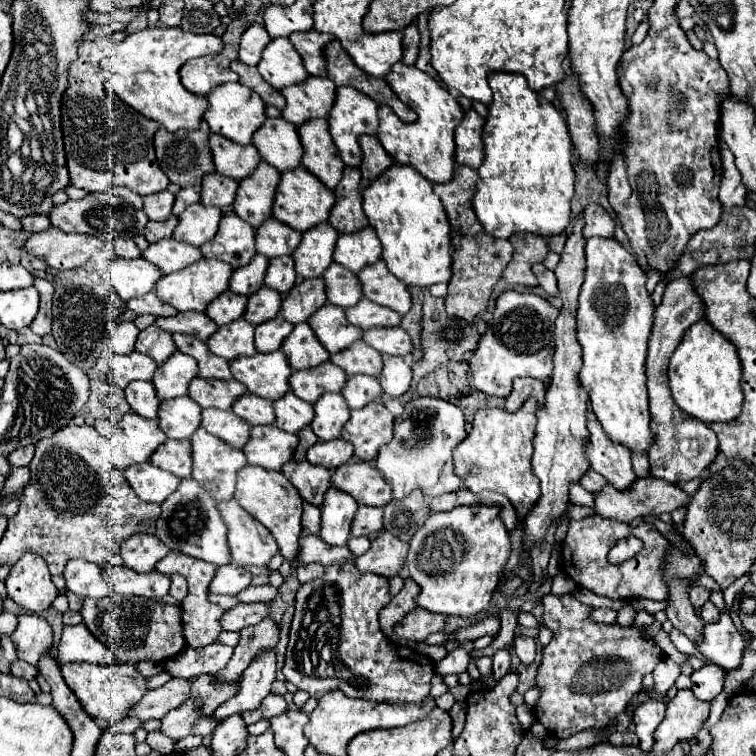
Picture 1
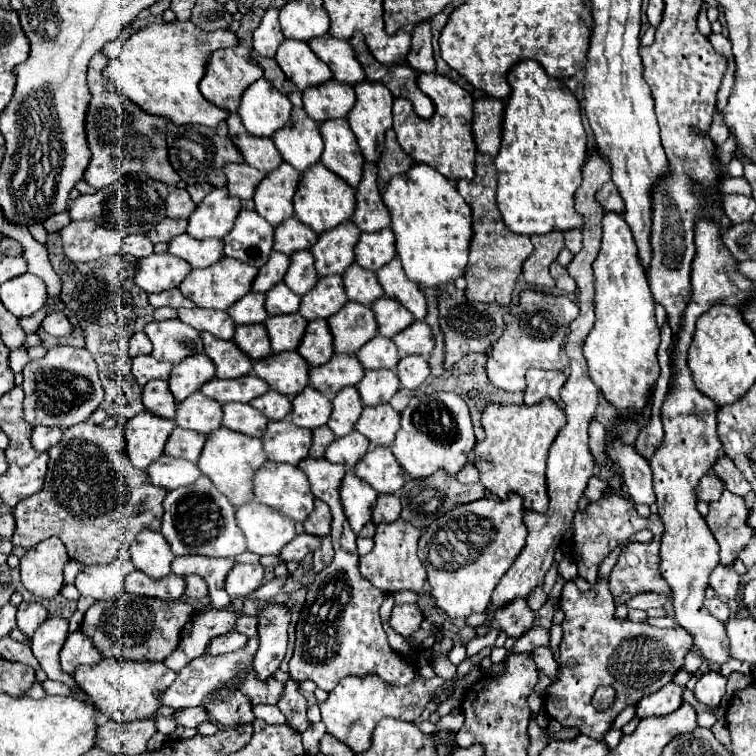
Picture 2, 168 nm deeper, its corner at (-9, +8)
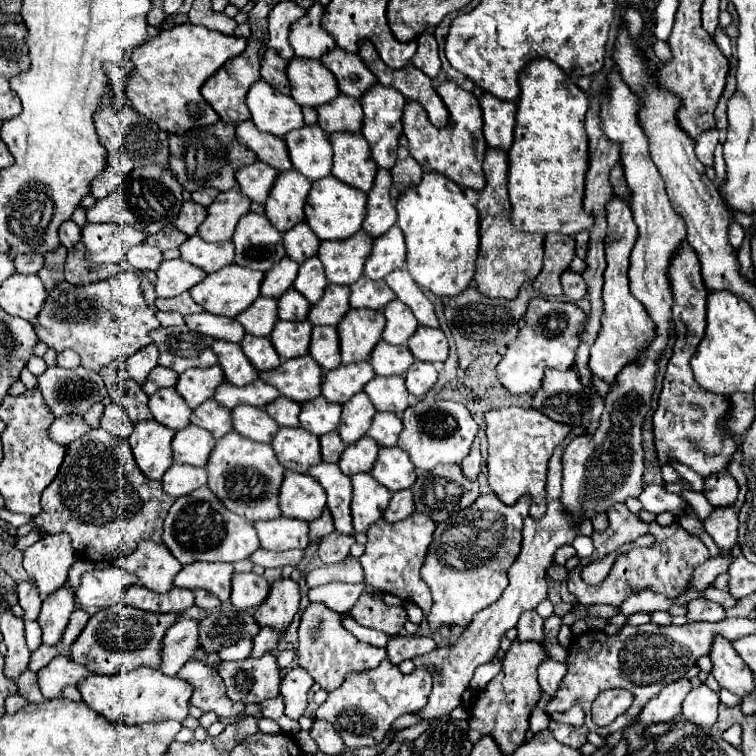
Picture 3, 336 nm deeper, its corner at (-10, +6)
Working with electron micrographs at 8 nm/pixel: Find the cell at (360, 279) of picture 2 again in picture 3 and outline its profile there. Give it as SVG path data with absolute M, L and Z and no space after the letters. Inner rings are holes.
M362 276L350 286L350 306L352 308L372 308L372 310L382 310L388 302L396 298L396 294L388 288L384 280L370 280Z

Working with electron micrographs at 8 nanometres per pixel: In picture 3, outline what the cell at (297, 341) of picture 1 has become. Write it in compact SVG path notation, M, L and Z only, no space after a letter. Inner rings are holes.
M314 326L310 356L324 368L334 370L340 366L340 340L338 332L332 326Z

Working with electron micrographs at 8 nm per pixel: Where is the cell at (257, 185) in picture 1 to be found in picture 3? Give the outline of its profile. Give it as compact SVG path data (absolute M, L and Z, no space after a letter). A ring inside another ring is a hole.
M296 170L278 174L266 202L266 216L276 230L286 232L304 220L304 202L310 186L308 178Z

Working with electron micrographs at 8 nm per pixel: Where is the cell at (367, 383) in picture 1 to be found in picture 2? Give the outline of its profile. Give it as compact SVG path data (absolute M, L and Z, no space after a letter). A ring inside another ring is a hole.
M365 370L357 390L365 406L377 406L391 400L391 396L399 390L399 380L393 370Z

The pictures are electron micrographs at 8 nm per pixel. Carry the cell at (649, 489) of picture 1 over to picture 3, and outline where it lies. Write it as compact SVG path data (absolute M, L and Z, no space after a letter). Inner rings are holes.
M714 474L712 478L706 478L706 490L704 496L710 500L712 506L734 506L738 496L738 482L728 474Z

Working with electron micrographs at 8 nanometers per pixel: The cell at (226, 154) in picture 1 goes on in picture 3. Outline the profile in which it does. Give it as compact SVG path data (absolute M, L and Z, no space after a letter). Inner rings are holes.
M252 120L240 122L236 126L236 138L242 146L246 146L248 150L256 152L258 160L274 166L276 170L284 172L292 168L290 156L288 156L288 148L284 138L278 138L274 134L264 134L260 132Z

